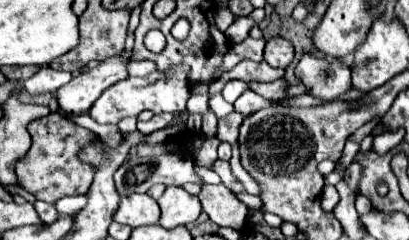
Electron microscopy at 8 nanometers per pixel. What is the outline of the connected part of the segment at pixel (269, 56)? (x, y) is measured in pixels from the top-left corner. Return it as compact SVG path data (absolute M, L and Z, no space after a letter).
M272 37L266 41L266 49L264 49L264 61L270 67L282 67L286 69L294 59L294 47L288 39L284 37Z

